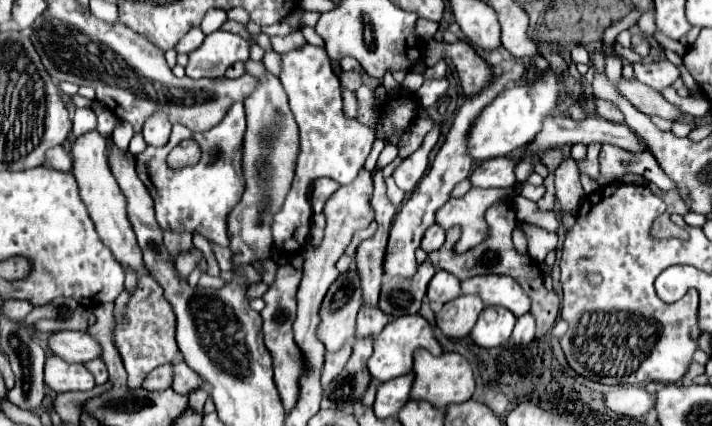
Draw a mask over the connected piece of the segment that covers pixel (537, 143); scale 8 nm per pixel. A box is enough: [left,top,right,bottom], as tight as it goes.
[531,117,645,153]

